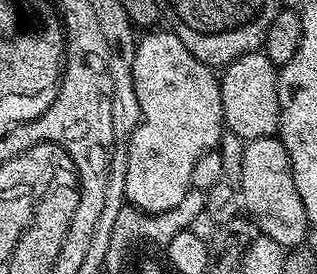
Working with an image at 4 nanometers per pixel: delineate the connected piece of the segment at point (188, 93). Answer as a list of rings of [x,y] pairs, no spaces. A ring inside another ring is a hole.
[[[149,29],[145,33],[148,35],[145,38],[143,35],[136,43],[132,79],[140,105],[140,122],[134,128],[128,145],[124,189],[124,197],[131,205],[151,215],[174,208],[174,204],[186,196],[192,185],[190,172],[194,172],[194,164],[200,156],[219,147],[226,131],[217,71],[198,60],[198,56],[194,56],[194,52],[190,52],[190,48],[186,48],[186,44],[182,44],[182,40],[171,29],[160,29]]]

